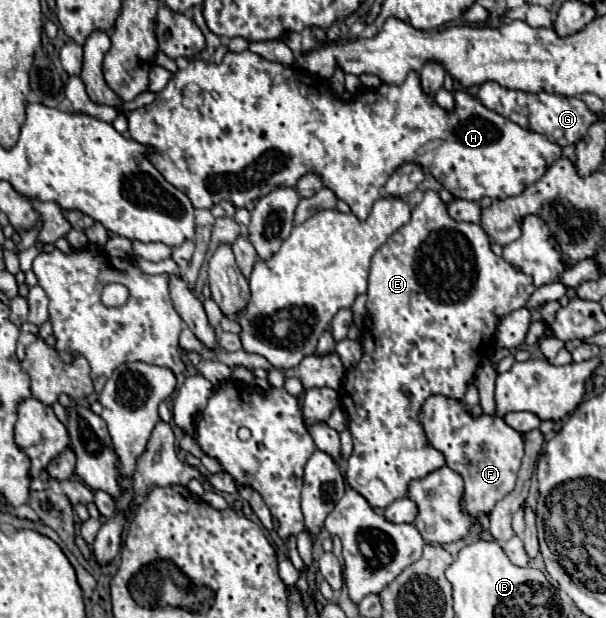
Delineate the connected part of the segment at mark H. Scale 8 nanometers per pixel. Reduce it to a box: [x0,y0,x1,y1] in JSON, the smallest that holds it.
[129,50,561,220]

